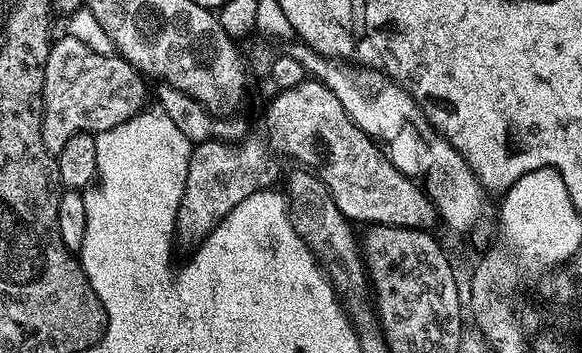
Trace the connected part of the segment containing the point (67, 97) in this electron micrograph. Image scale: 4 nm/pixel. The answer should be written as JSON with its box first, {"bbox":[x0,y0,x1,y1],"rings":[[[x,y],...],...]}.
{"bbox":[41,37,136,155],"rings":[[[64,37],[52,44],[49,56],[45,62],[45,84],[41,100],[43,113],[41,114],[41,132],[43,145],[52,155],[57,154],[67,145],[67,137],[80,131],[100,133],[109,129],[109,123],[119,125],[117,119],[127,121],[135,117],[136,113],[125,111],[125,105],[117,107],[111,105],[109,89],[95,89],[95,73],[89,73],[89,49],[83,41],[75,41],[72,37]]]}

